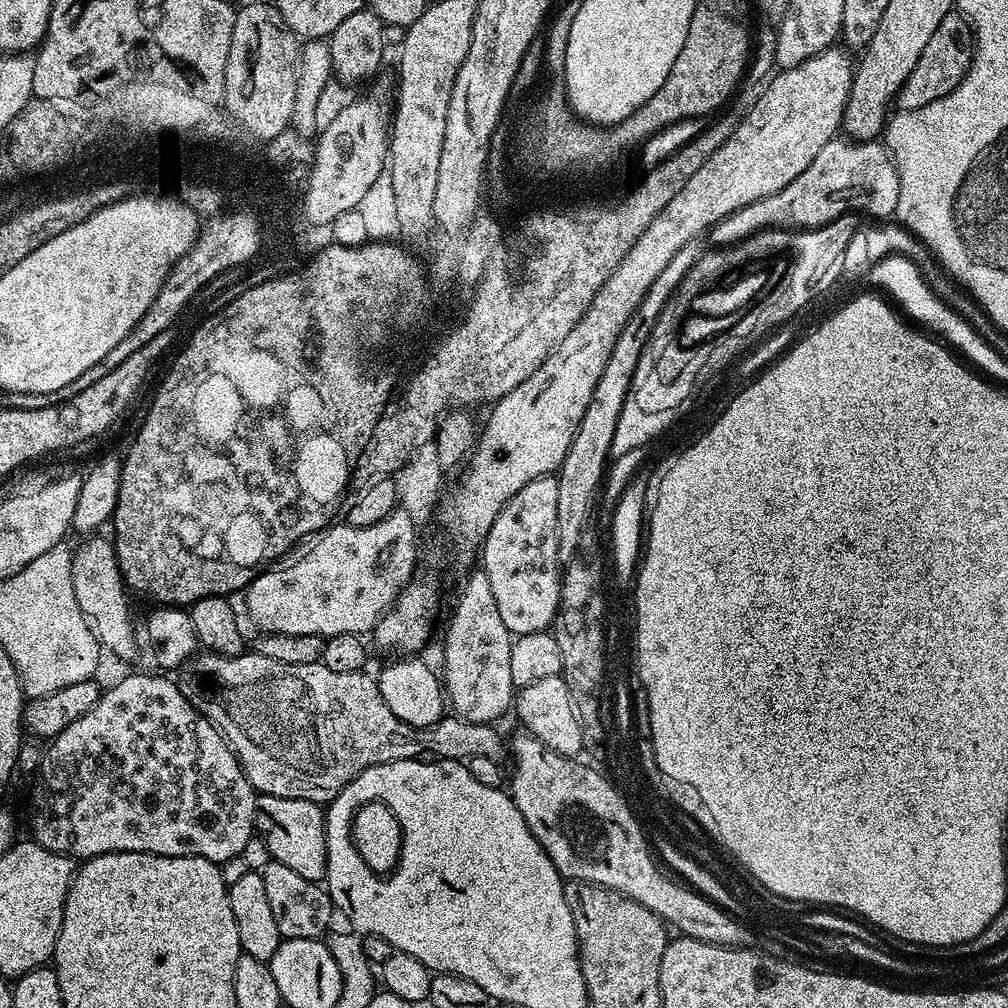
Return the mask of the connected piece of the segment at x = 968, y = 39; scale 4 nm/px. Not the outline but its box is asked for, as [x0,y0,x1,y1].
[895,12,974,111]

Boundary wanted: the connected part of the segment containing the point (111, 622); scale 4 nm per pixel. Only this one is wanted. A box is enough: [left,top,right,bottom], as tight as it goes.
[72,534,136,660]

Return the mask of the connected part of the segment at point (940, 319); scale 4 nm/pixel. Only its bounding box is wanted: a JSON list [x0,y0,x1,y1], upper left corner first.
[870,256,1006,381]

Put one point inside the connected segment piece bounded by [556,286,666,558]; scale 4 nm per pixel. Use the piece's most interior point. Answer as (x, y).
(579, 475)

